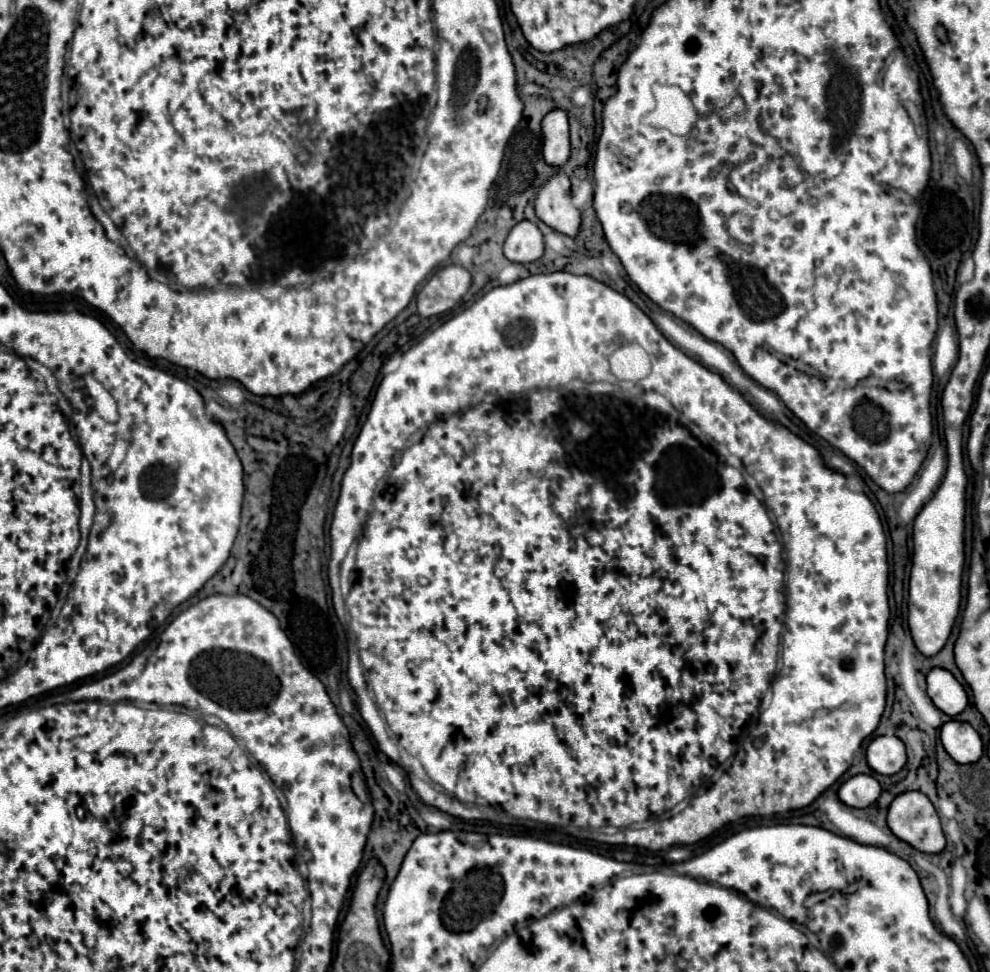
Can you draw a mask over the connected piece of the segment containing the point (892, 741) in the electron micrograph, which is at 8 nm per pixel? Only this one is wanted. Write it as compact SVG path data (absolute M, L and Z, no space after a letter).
M883 735L875 737L867 745L867 763L873 771L881 775L895 775L903 769L907 763L907 753L905 745L899 737L895 735Z

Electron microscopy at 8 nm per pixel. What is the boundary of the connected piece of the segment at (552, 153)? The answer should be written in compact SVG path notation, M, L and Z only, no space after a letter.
M551 109L541 121L543 157L549 165L559 167L569 159L569 123L567 111Z

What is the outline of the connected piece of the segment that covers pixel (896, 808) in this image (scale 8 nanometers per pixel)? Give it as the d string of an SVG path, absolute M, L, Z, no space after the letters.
M907 791L895 797L889 807L887 825L895 837L923 853L941 853L945 849L939 815L927 795L919 791Z

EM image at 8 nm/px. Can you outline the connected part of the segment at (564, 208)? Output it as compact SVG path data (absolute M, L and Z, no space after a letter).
M563 171L549 177L537 191L535 215L551 229L573 237L579 229L581 215L579 209L571 205L569 189L569 177Z

